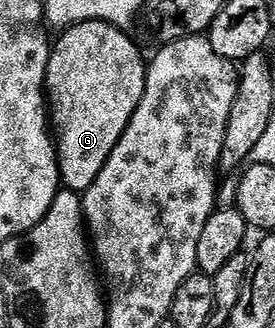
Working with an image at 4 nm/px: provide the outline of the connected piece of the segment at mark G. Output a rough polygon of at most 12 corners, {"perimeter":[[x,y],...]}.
{"perimeter":[[129,32],[53,42],[46,95],[62,185],[100,175],[146,86]]}

